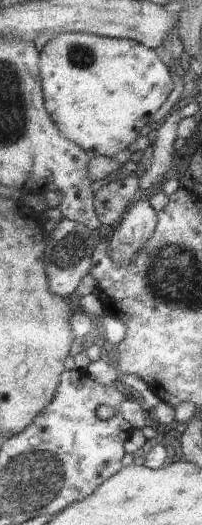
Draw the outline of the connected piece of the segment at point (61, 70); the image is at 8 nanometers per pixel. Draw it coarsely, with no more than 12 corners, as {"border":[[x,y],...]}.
{"border":[[49,38],[46,108],[64,135],[113,158],[175,89],[131,39]]}

